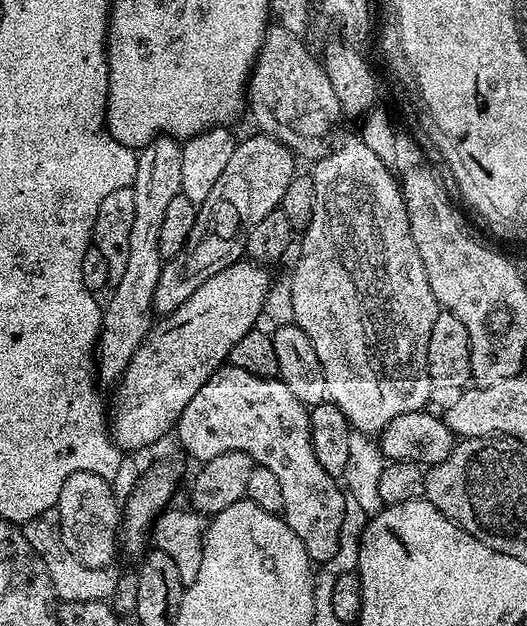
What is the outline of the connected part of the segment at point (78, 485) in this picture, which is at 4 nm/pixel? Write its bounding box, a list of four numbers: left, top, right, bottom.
[56,472,122,568]

